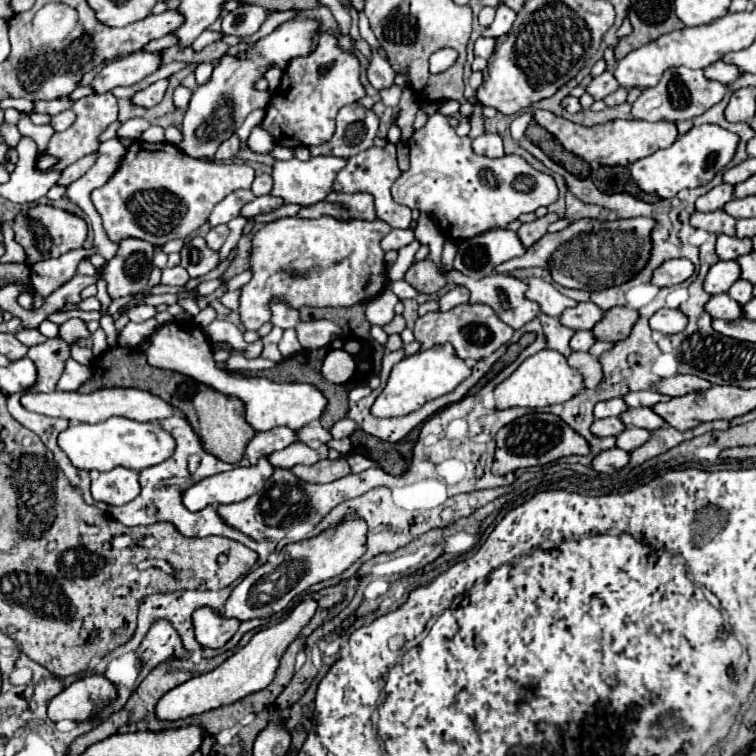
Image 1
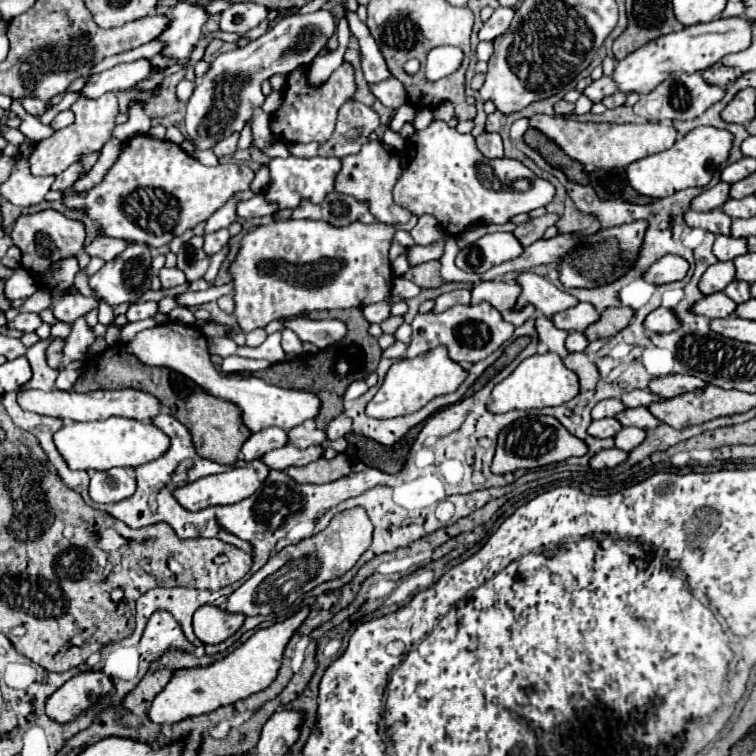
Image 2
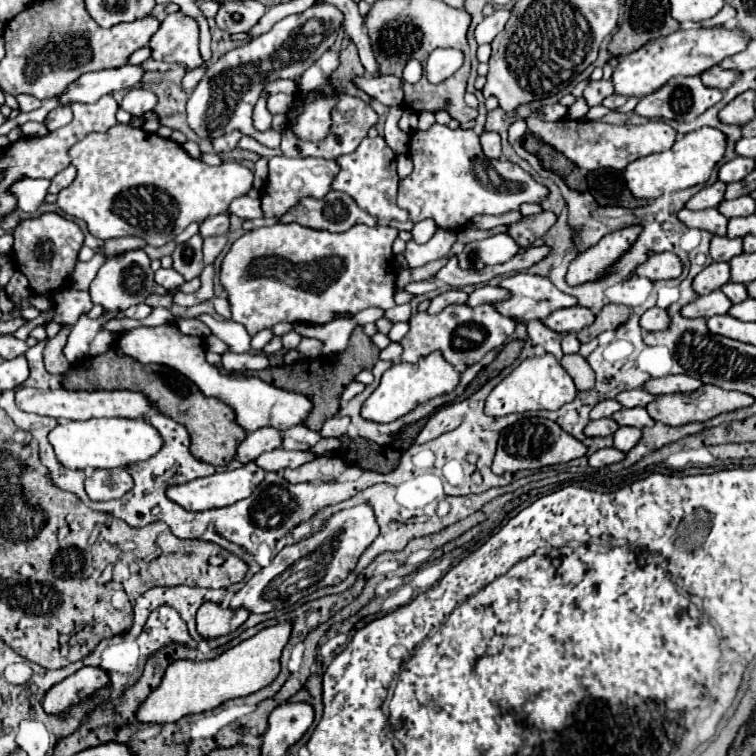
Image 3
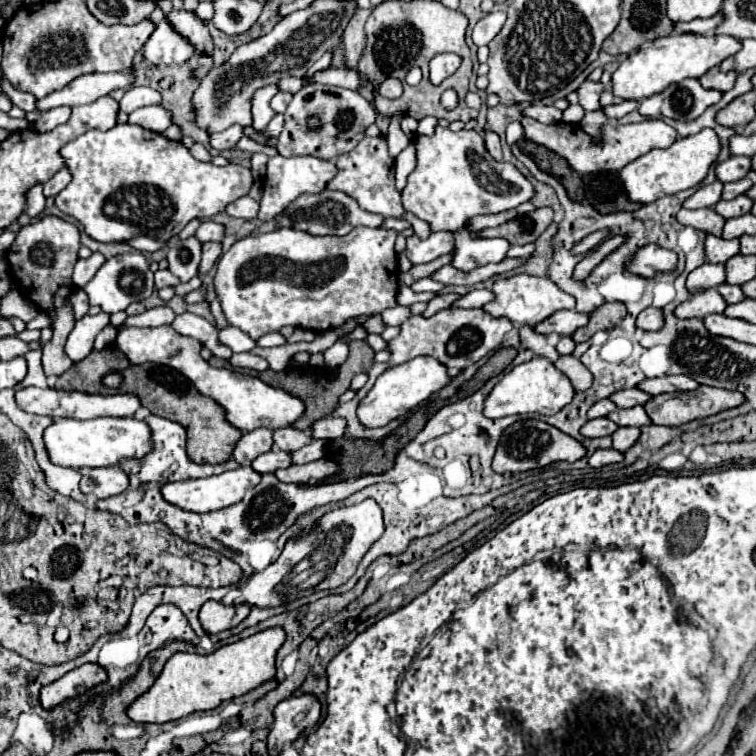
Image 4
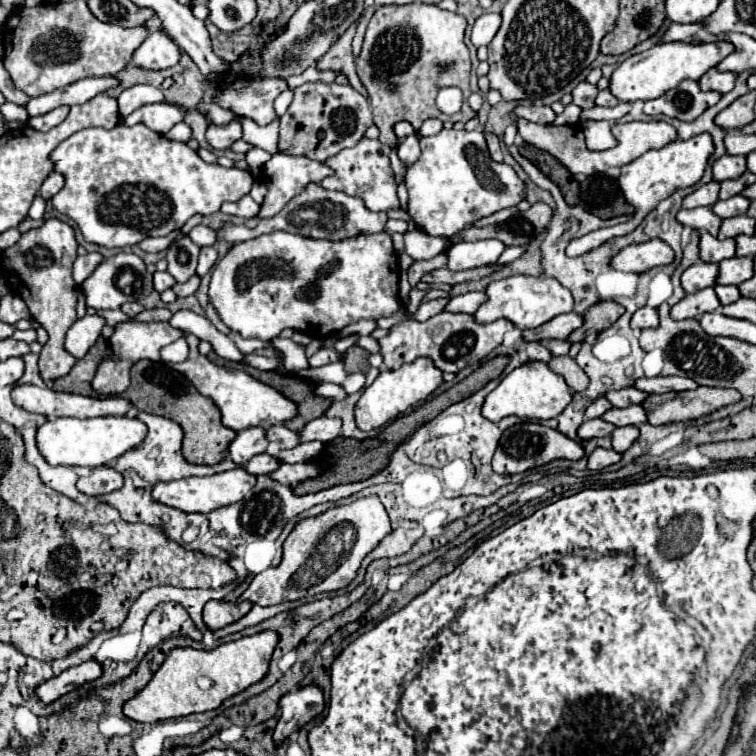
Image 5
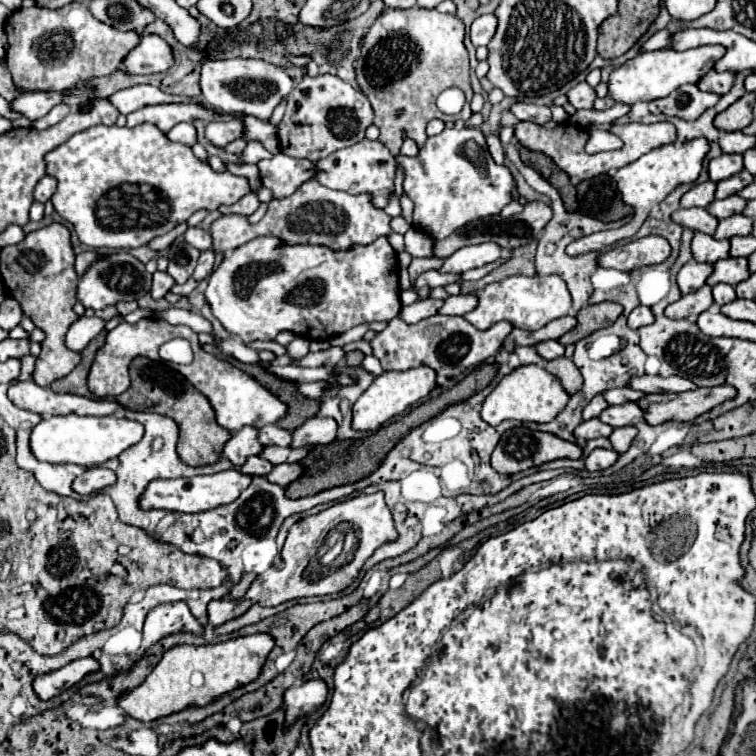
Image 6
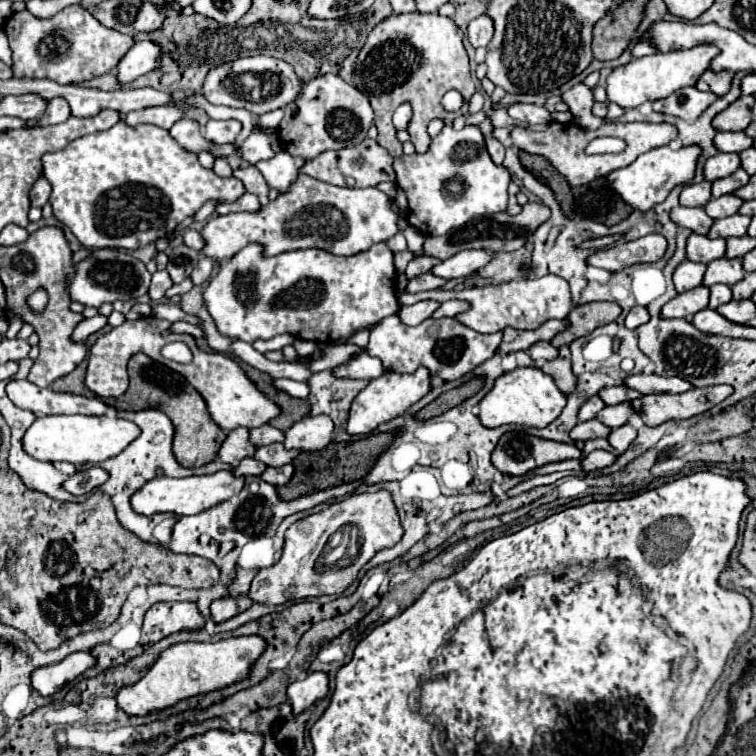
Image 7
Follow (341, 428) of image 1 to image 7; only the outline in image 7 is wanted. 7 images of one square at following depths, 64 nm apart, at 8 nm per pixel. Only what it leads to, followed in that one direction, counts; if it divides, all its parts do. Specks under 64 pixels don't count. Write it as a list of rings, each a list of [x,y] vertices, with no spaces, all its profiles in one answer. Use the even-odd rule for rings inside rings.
[[[306,416],[286,430],[286,450],[322,450],[332,442],[334,422],[328,416]]]

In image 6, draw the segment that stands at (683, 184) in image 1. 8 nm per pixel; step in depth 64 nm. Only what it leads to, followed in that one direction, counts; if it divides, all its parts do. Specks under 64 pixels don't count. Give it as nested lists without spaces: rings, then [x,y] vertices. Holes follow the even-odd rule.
[[[694,138],[690,142],[666,144],[666,146],[660,146],[656,150],[650,150],[644,156],[640,156],[636,162],[620,168],[614,174],[614,182],[616,182],[616,186],[618,186],[618,190],[622,194],[622,200],[634,208],[632,220],[626,226],[620,226],[620,228],[614,228],[614,230],[602,230],[598,234],[582,236],[582,238],[570,242],[566,246],[566,252],[570,256],[578,256],[578,254],[584,254],[584,252],[606,248],[606,246],[614,244],[616,240],[634,236],[638,232],[638,228],[642,226],[642,222],[648,218],[652,206],[662,202],[676,186],[680,186],[680,184],[694,184],[698,180],[698,176],[702,172],[702,162],[704,162],[708,150],[710,150],[710,144],[708,144],[706,138]]]

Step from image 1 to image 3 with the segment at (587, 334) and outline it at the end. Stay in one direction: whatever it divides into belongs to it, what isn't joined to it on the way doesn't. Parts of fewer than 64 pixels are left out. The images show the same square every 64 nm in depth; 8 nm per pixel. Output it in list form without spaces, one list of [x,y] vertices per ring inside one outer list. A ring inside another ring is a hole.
[[[568,332],[564,338],[562,338],[562,350],[564,350],[564,354],[574,354],[574,352],[578,352],[580,350],[580,340],[576,338],[576,334],[574,332]]]

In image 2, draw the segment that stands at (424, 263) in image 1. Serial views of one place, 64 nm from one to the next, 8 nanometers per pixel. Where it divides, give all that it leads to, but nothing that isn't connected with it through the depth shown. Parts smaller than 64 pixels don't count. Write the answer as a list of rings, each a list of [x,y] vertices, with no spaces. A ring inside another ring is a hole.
[[[430,260],[424,264],[412,266],[403,277],[412,280],[420,288],[440,288],[444,284],[444,280],[440,276],[440,262],[438,260]]]

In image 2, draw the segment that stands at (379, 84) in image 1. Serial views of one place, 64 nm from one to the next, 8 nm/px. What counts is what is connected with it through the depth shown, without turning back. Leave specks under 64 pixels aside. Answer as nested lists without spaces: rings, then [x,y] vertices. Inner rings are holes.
[[[346,12],[348,16],[348,22],[350,22],[350,30],[352,30],[352,36],[356,36],[360,40],[360,54],[362,54],[362,72],[364,72],[364,78],[368,84],[378,84],[378,82],[384,82],[390,76],[390,70],[386,68],[386,60],[382,56],[382,52],[378,52],[378,46],[374,42],[374,38],[370,36],[366,24],[362,24],[358,20],[356,14],[352,12]]]

